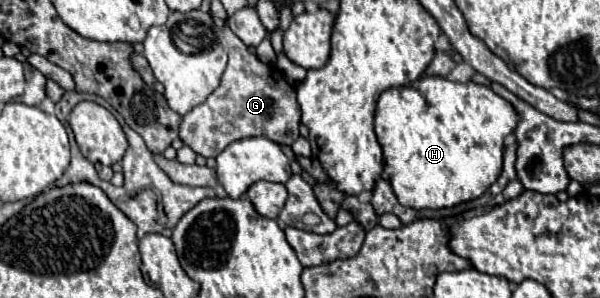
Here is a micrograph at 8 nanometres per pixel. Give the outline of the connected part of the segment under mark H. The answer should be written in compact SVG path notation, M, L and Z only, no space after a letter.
M425 76L411 84L389 88L381 94L375 112L375 132L383 148L383 160L391 188L403 206L421 210L451 208L485 194L499 178L503 166L503 140L519 124L519 114L511 102L497 96L489 86L475 82L451 82L441 76Z

